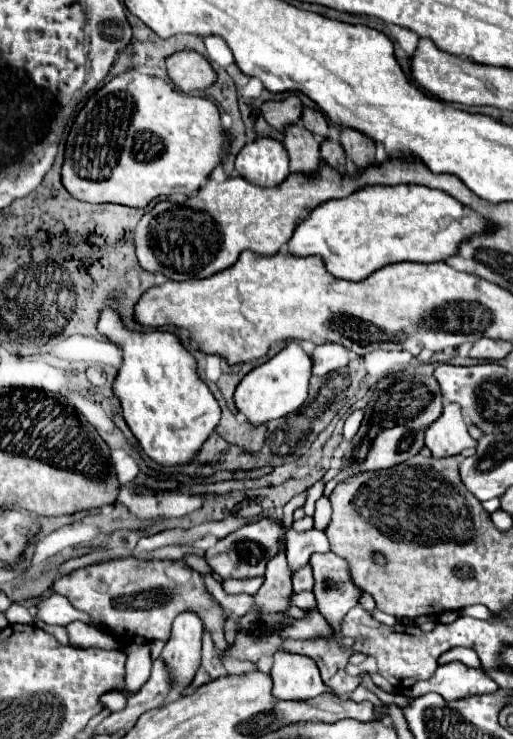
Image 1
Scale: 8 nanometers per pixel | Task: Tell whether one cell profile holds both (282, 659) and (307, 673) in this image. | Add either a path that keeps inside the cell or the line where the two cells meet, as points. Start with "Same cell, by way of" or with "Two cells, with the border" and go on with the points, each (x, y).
Same cell, by way of (291, 675)

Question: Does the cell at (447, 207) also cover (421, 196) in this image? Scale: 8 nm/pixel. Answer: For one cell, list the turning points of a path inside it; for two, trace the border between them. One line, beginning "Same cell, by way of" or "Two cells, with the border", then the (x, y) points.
Same cell, by way of (446, 205)

